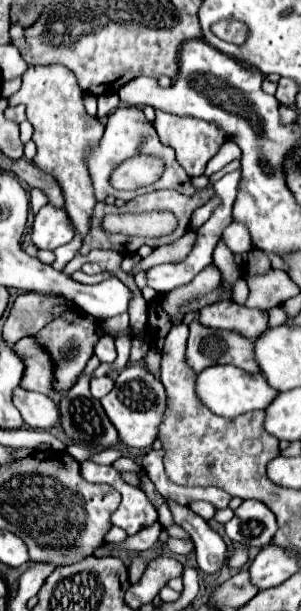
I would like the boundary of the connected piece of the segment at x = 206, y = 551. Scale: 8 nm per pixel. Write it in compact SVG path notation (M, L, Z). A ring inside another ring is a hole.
M167 500L167 506L173 514L173 520L193 538L199 568L207 574L219 572L221 566L227 562L227 546L223 538L213 528L209 528L209 524L201 516L193 514L187 506L181 506L173 500Z

